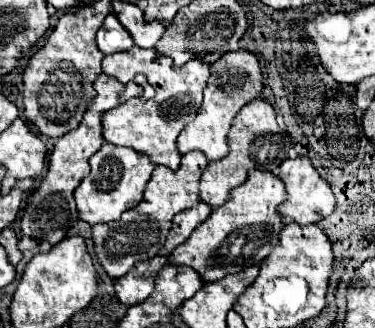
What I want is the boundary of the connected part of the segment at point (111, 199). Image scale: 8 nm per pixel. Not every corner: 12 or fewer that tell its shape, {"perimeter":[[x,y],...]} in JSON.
{"perimeter":[[102,144],[74,190],[80,220],[118,220],[142,200],[154,164]]}

